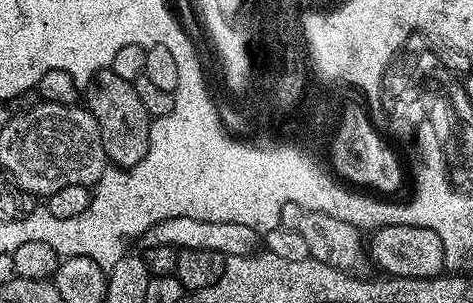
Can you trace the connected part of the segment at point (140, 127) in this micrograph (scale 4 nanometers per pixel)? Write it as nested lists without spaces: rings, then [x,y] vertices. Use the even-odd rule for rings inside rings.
[[[110,69],[97,70],[87,85],[90,86],[84,89],[84,105],[100,127],[100,139],[107,158],[123,169],[131,169],[150,150],[150,113],[144,111],[144,103],[140,103],[140,95],[136,95],[133,81],[120,79],[120,75]]]

